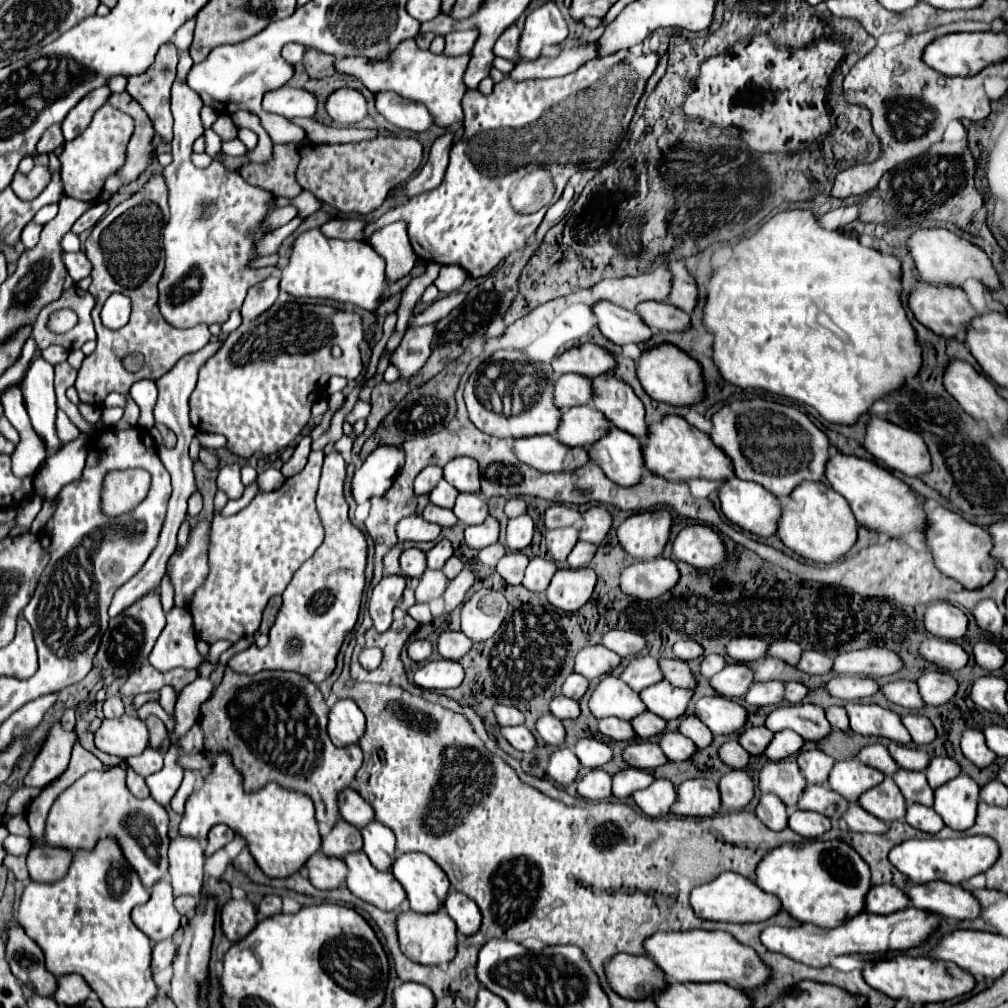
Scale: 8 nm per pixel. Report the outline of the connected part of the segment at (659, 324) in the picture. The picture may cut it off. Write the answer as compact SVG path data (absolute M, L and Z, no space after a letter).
M643 302L643 304L637 304L635 312L653 332L657 330L681 332L689 326L689 314L667 302Z

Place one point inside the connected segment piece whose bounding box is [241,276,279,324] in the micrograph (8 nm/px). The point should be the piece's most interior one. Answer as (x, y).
(260, 297)

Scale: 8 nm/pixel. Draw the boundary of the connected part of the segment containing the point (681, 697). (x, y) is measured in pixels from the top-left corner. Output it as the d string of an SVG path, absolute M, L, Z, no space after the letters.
M661 680L659 684L653 684L649 688L643 688L643 692L639 692L647 710L665 720L683 716L691 694L693 694L691 690L675 688L673 684L667 684L667 680Z

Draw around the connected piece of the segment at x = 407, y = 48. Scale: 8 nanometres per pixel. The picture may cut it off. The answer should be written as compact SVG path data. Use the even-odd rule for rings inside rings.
M403 40L385 60L367 60L363 56L351 56L337 60L335 68L341 74L351 74L361 78L361 82L373 94L397 92L407 100L425 104L433 114L435 124L441 128L449 128L451 124L463 120L461 98L467 92L467 86L463 84L463 74L467 70L469 60L471 60L469 52L463 56L445 56L445 54L437 56L429 50L419 50L415 40Z

